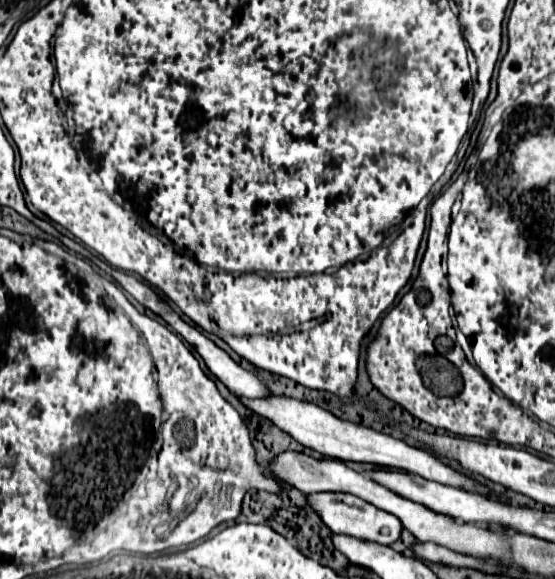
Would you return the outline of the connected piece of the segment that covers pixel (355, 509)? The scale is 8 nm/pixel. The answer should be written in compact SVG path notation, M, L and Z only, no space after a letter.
M321 492L321 494L315 494L315 496L309 496L309 504L315 508L315 512L321 516L321 520L335 534L353 536L353 538L375 542L375 544L381 544L381 546L391 546L393 542L397 542L401 538L403 524L397 516L393 516L389 512L383 512L383 510L375 508L373 504L357 498L357 496L337 494L337 492Z

